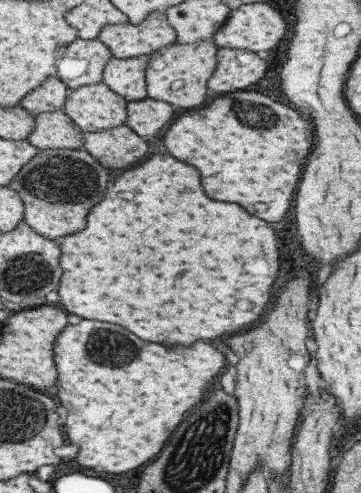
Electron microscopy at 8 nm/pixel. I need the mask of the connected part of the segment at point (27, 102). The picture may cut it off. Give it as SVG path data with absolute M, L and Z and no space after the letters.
M57 75L48 77L48 81L21 99L20 105L36 116L40 112L62 109L69 92L70 88Z

